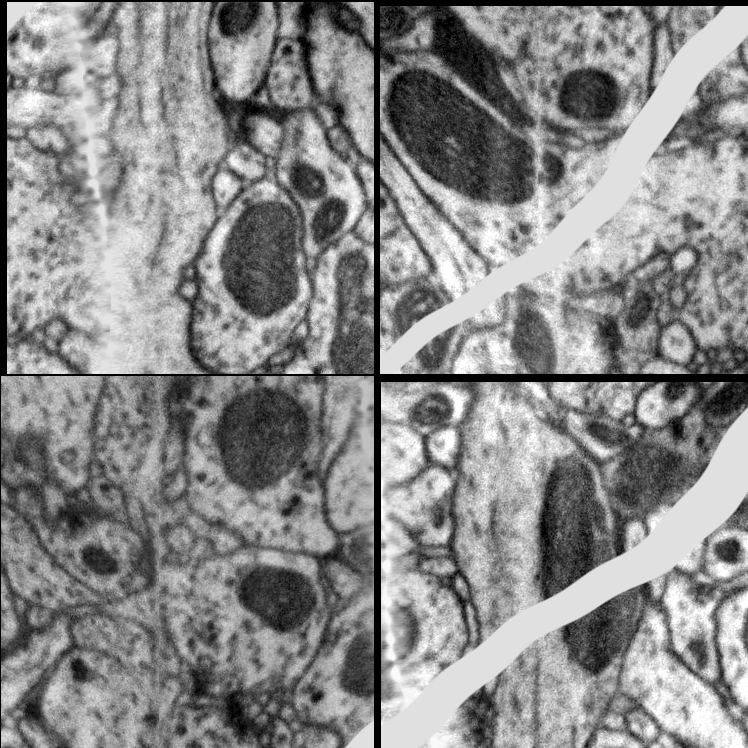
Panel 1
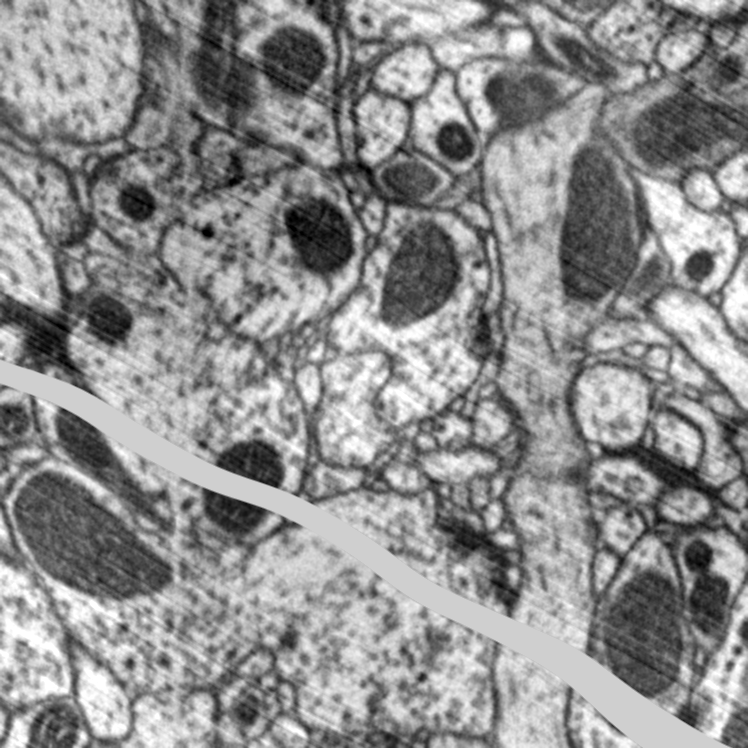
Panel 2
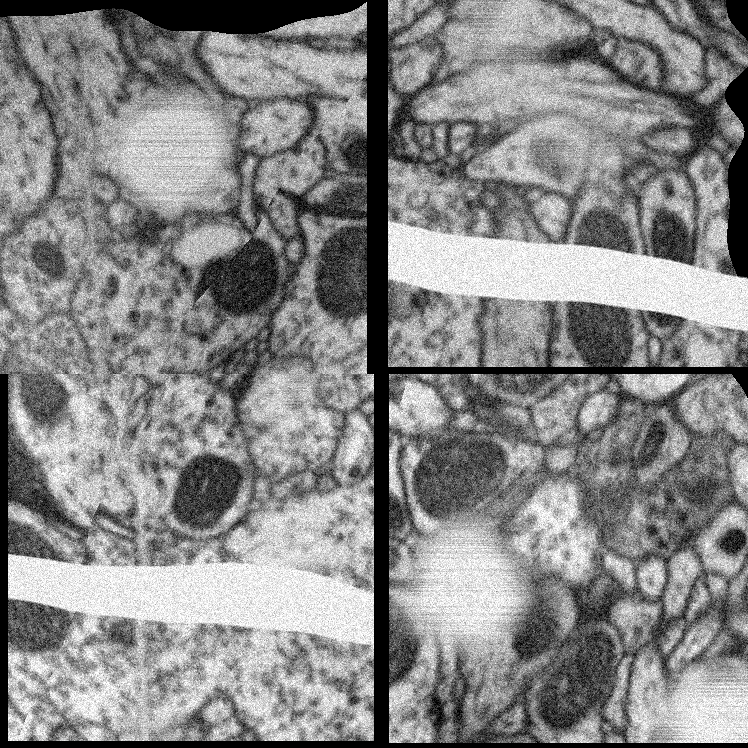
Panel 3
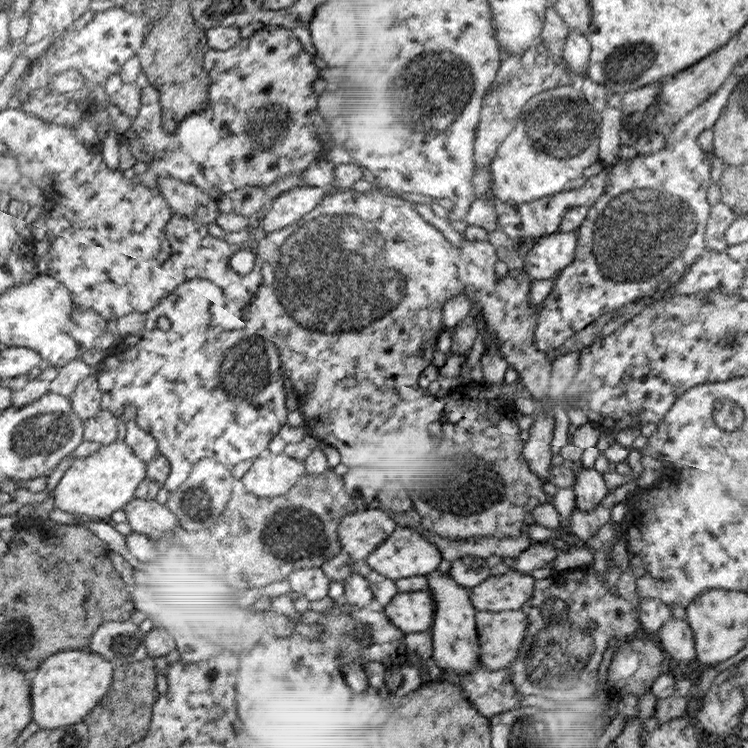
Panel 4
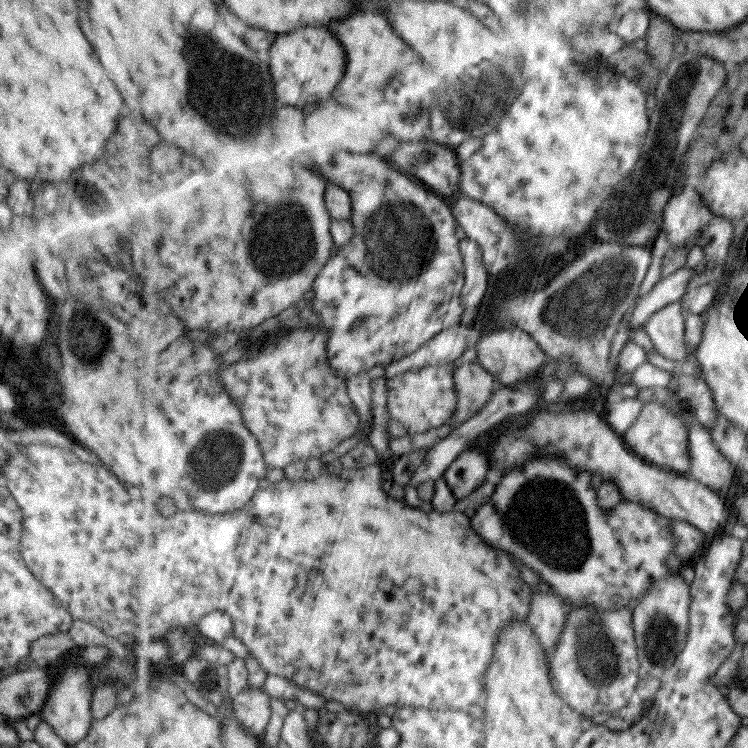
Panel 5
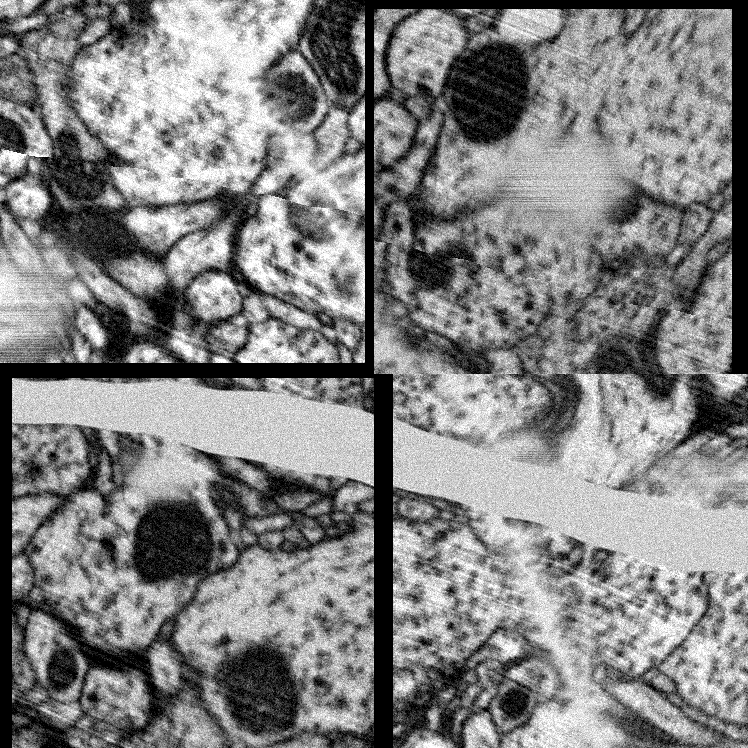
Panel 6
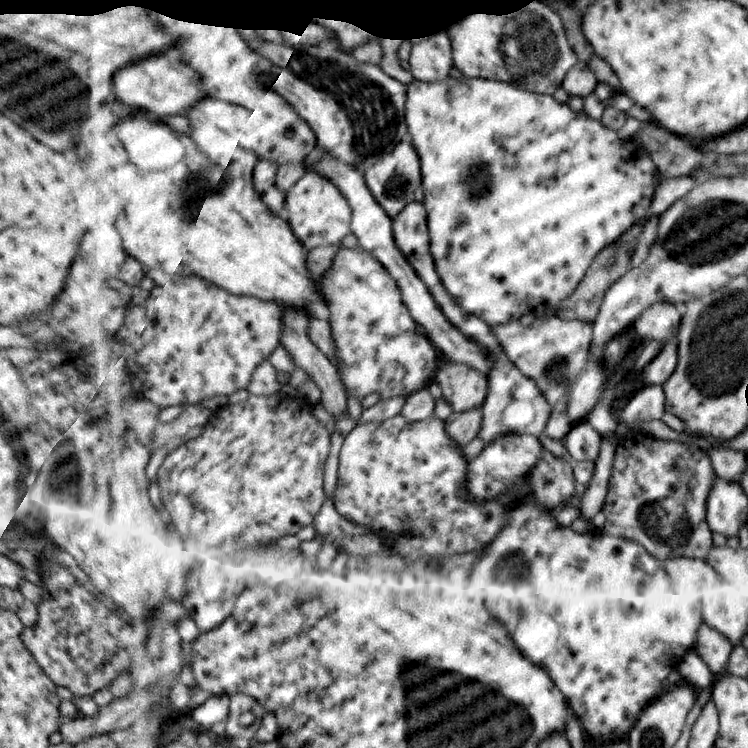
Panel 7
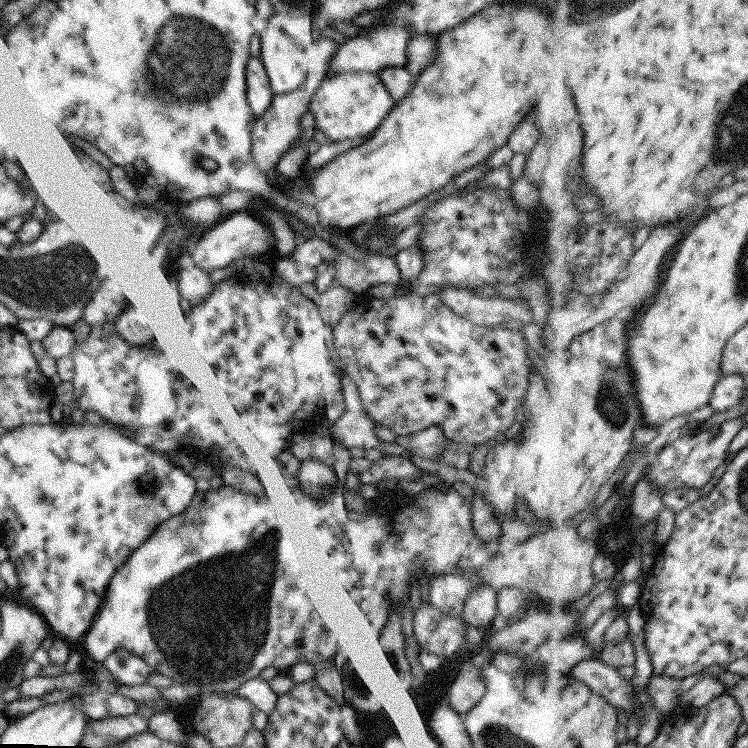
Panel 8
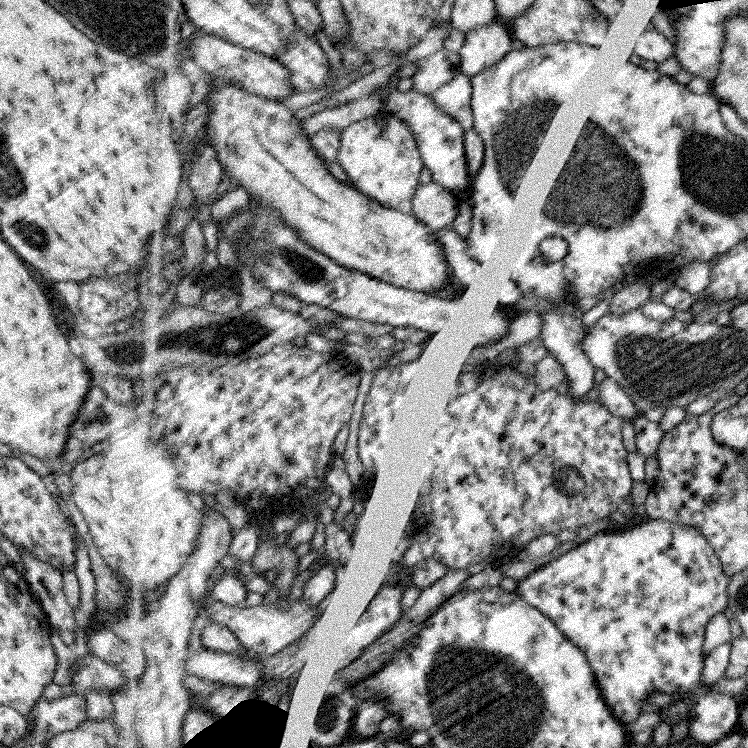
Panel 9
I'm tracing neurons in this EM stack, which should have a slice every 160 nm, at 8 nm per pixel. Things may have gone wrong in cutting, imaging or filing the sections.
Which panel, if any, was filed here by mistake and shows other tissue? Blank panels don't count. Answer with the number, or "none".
4

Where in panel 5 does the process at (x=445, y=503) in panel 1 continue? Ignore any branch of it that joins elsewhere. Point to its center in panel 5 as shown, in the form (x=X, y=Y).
(x=384, y=79)

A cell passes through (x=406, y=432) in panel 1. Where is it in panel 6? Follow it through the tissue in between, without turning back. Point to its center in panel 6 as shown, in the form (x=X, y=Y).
(x=419, y=51)

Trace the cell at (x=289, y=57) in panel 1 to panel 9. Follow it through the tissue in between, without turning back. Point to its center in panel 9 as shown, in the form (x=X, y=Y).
(x=701, y=484)

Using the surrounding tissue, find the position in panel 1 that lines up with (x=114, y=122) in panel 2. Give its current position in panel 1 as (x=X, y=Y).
(x=87, y=482)

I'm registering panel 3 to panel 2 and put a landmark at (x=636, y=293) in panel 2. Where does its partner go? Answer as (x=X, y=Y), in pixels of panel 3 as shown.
(x=583, y=670)

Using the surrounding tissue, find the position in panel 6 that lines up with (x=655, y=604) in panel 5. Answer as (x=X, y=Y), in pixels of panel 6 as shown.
(x=64, y=616)

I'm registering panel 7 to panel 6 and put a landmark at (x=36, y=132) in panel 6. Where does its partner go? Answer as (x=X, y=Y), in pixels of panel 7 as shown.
(x=660, y=231)

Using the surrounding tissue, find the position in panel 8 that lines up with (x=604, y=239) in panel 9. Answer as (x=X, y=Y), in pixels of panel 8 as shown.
(x=143, y=135)

